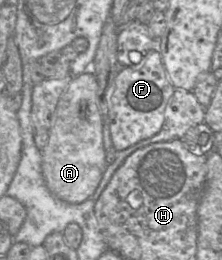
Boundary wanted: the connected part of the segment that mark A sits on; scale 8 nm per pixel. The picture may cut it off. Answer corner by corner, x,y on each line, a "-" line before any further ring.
84,72
71,79
58,101
48,143
41,151
41,168
47,188
56,198
69,204
91,198
106,169
97,90
93,73

